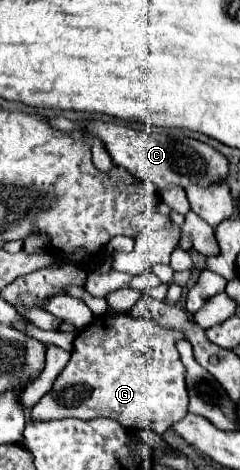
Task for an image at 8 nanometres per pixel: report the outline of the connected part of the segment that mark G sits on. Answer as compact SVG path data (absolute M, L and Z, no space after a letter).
M101 315L91 325L87 325L73 343L71 359L65 369L57 375L49 393L45 393L31 409L33 421L53 421L53 419L97 419L109 417L119 421L125 429L151 429L155 433L165 433L173 423L181 421L187 411L189 397L185 393L185 367L179 359L175 343L183 335L173 329L163 329L149 319L133 319L129 315Z

